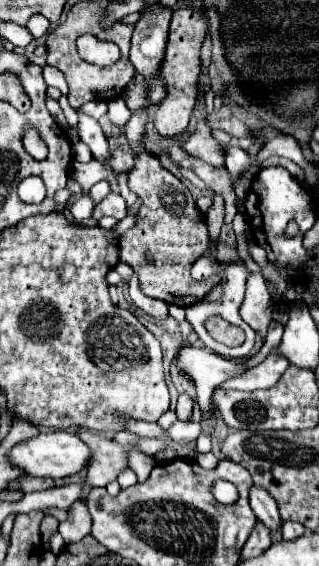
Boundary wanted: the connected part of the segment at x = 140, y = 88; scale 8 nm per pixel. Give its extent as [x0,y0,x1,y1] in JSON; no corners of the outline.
[122,75,148,111]

